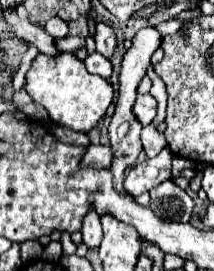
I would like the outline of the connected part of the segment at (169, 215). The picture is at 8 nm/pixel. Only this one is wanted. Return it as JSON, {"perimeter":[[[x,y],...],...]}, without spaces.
{"perimeter":[[[165,180],[155,186],[151,192],[151,208],[157,216],[169,222],[189,222],[193,200],[187,196],[185,190],[175,186],[173,180]]]}

